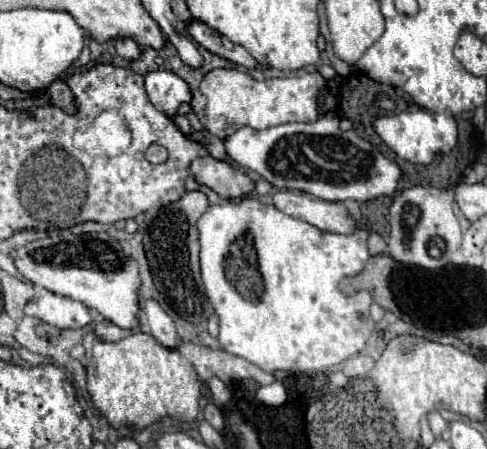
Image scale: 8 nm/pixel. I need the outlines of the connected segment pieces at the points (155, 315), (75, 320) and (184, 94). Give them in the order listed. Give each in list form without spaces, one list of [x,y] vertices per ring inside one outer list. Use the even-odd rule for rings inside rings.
[[[144,300],[144,312],[148,318],[148,328],[150,334],[166,348],[176,348],[178,346],[178,334],[176,334],[175,324],[164,308],[156,300]]]
[[[44,292],[42,296],[32,298],[24,306],[24,312],[28,316],[40,318],[46,324],[62,328],[62,330],[64,328],[82,328],[88,322],[92,322],[92,316],[82,302],[70,300],[70,298],[54,294],[54,292]]]
[[[156,70],[150,72],[146,78],[146,92],[150,102],[162,110],[166,116],[174,116],[176,108],[186,102],[192,102],[192,92],[190,86],[178,78],[178,74],[170,72],[170,70]]]

